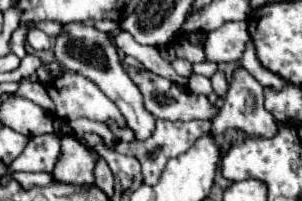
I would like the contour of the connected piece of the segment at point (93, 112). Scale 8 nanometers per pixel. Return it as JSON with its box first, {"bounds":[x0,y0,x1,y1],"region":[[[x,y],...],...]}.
{"bounds":[48,73,126,127],"region":[[[64,73],[62,79],[48,87],[48,95],[54,101],[54,117],[66,123],[86,117],[100,123],[114,121],[118,127],[126,125],[116,105],[112,105],[112,101],[108,101],[108,97],[104,97],[104,93],[100,93],[100,89],[96,89],[86,77]]]}

